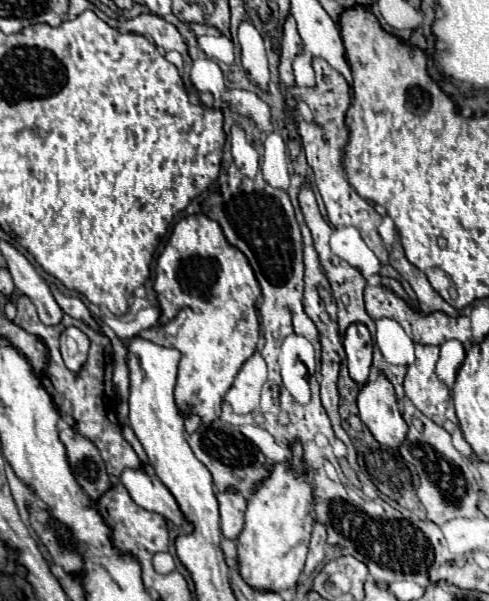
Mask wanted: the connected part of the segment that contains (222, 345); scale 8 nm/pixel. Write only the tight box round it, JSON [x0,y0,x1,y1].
[139,214,261,422]

